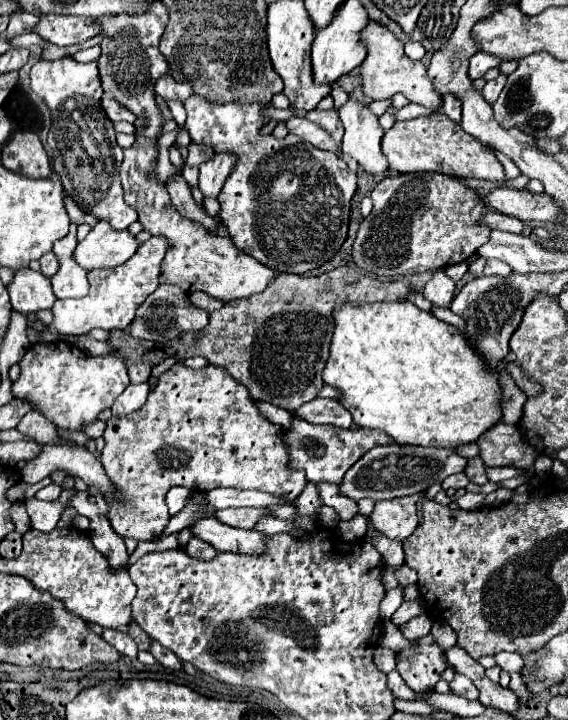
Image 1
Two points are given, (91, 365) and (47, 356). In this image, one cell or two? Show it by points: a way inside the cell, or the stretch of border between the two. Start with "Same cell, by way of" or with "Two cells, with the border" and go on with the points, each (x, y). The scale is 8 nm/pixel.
Same cell, by way of (76, 369), (64, 355)

